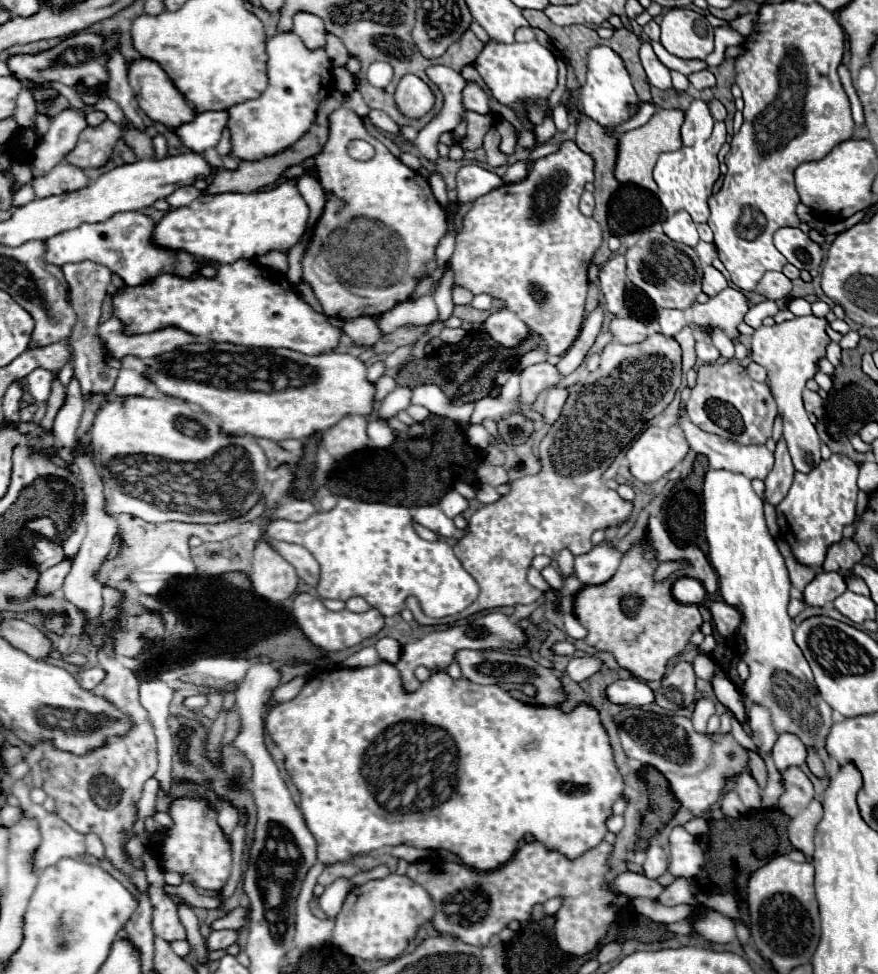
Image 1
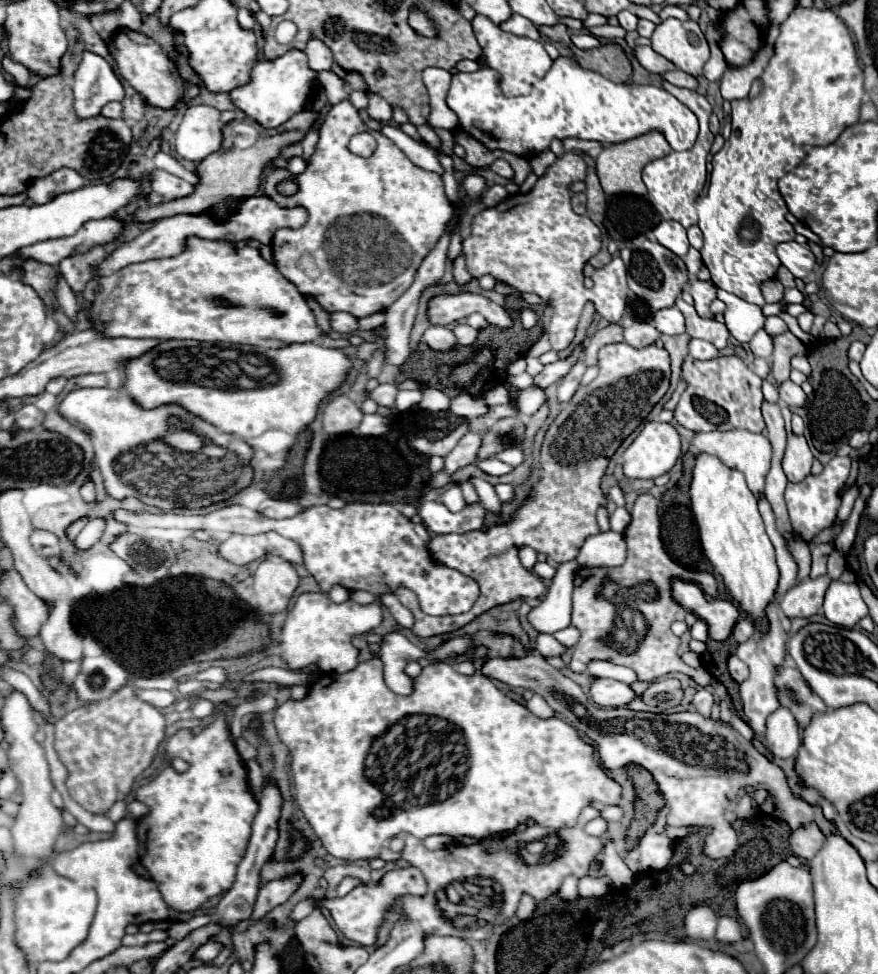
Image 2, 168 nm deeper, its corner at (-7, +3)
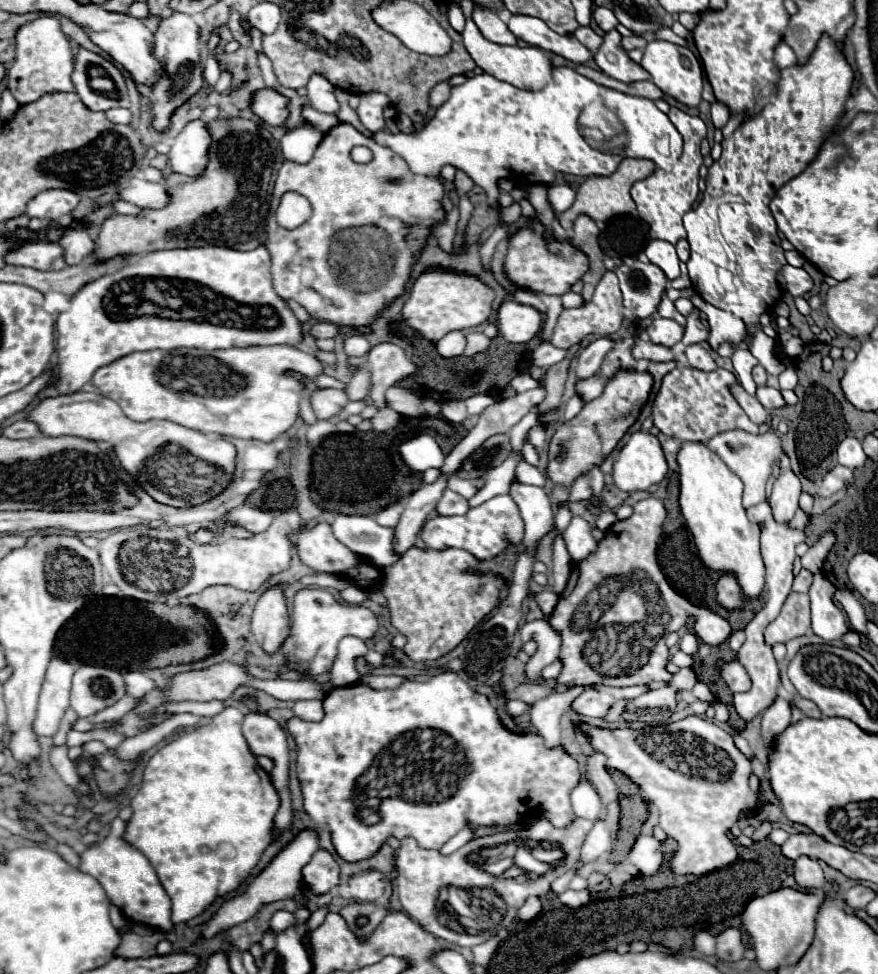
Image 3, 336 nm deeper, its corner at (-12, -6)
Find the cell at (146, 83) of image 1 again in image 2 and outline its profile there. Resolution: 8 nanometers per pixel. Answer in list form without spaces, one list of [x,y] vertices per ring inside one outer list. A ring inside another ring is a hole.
[[[120,29],[116,37],[110,41],[112,47],[112,57],[116,61],[116,67],[120,75],[150,103],[162,109],[174,107],[174,103],[180,97],[180,87],[178,81],[172,73],[172,63],[170,57],[162,51],[162,47],[150,39],[146,39],[140,33],[134,33],[132,29]]]

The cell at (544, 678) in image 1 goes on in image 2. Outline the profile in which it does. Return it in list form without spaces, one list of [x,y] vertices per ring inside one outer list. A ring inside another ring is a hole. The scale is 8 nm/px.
[[[526,655],[520,659],[492,659],[482,667],[482,673],[512,687],[530,689],[542,695],[558,715],[566,717],[580,735],[590,739],[590,743],[598,751],[598,761],[606,771],[620,769],[624,767],[624,763],[634,763],[650,771],[654,781],[658,783],[658,791],[666,799],[666,807],[670,809],[666,817],[668,825],[712,829],[706,835],[702,847],[702,853],[710,859],[730,857],[738,847],[738,835],[724,819],[724,811],[728,803],[736,799],[738,789],[746,785],[768,785],[790,831],[796,831],[798,827],[814,821],[814,809],[788,791],[784,771],[776,763],[760,755],[754,745],[744,739],[734,727],[722,721],[702,717],[696,711],[658,715],[630,711],[626,707],[596,709],[574,681],[548,665],[540,655]]]

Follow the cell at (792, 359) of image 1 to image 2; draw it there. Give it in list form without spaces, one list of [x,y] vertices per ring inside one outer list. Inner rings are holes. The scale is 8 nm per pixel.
[[[788,435],[788,445],[784,451],[784,459],[782,459],[782,471],[786,471],[786,479],[790,483],[800,483],[812,467],[812,451],[806,443],[804,437],[796,437],[796,435]]]

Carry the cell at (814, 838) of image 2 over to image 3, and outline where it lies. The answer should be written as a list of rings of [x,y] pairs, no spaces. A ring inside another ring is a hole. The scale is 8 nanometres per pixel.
[[[799,856],[795,860],[795,880],[803,890],[811,890],[811,888],[821,890],[825,886],[825,876],[819,860],[811,860],[809,856]]]

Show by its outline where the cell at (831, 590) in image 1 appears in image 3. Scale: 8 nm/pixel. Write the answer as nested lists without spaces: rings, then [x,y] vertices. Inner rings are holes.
[[[793,592],[785,604],[781,614],[767,626],[765,640],[767,644],[777,644],[777,642],[789,642],[791,638],[807,634],[811,628],[811,602],[807,594]]]

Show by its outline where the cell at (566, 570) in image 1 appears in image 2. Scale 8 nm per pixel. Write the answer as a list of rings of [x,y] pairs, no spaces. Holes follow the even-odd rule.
[[[576,561],[560,563],[556,569],[556,577],[538,607],[528,613],[528,623],[540,633],[556,633],[570,625],[572,611],[572,589],[574,575],[580,569]]]

